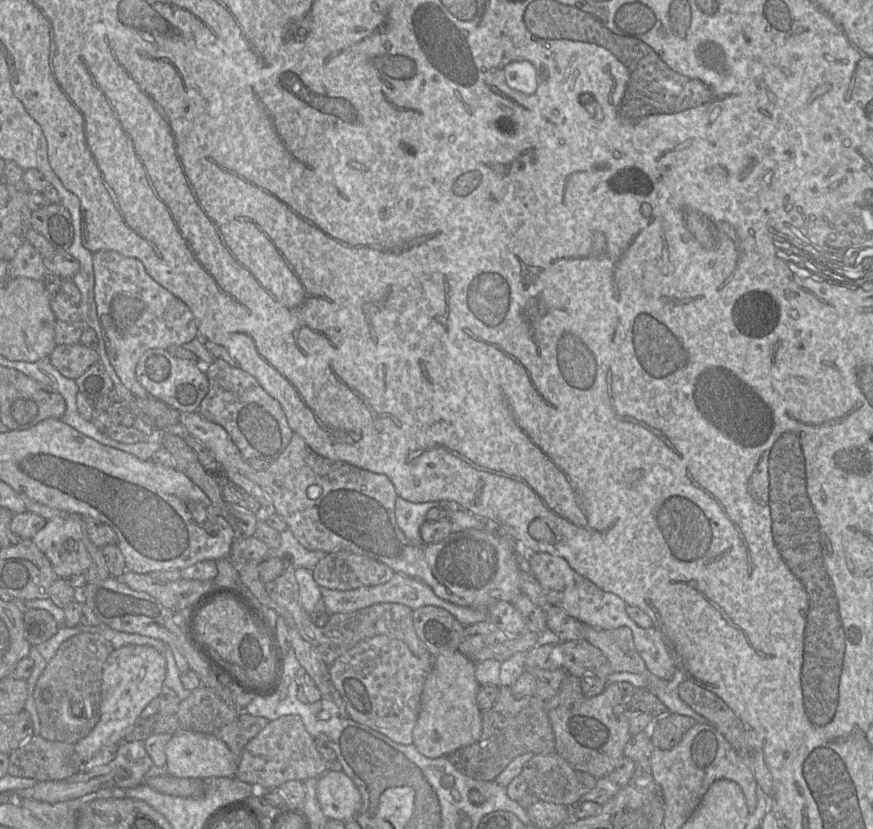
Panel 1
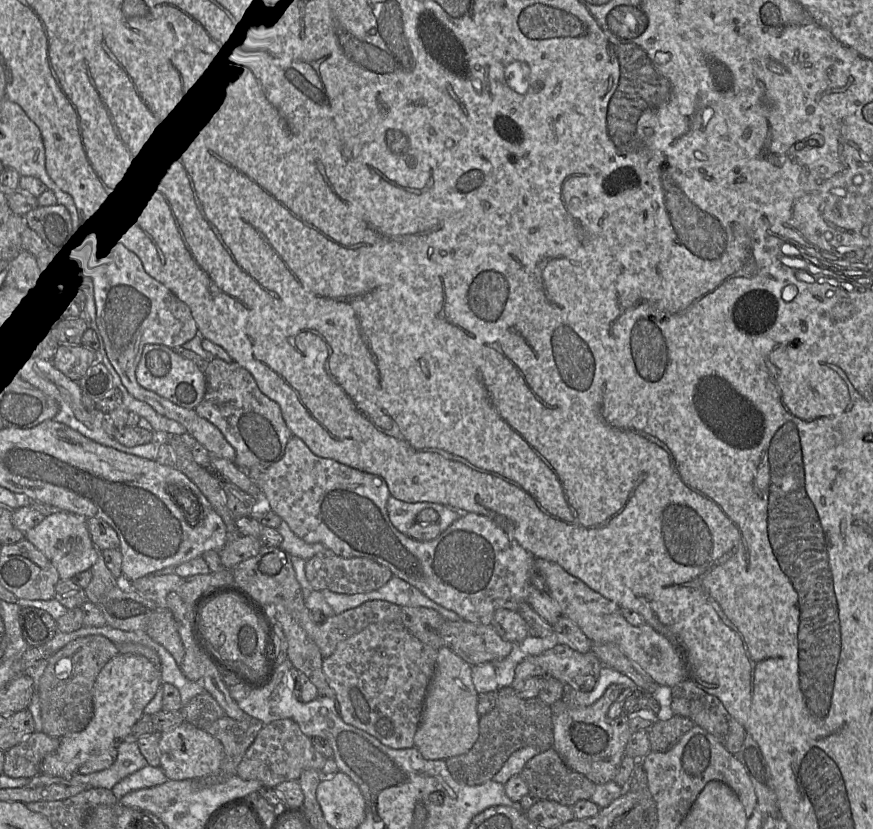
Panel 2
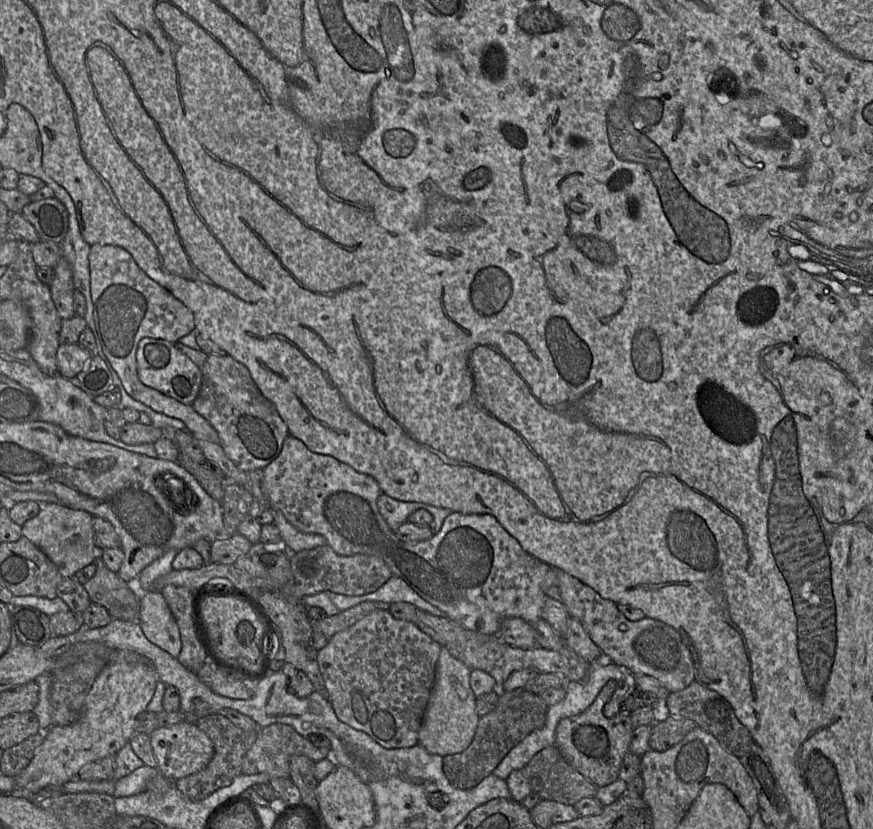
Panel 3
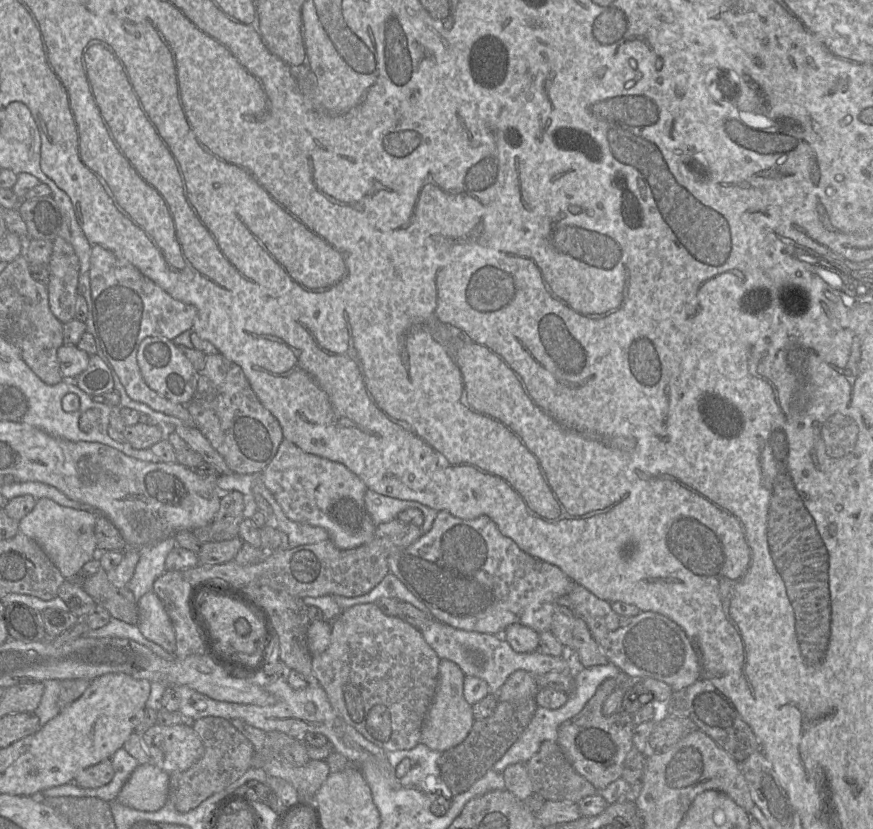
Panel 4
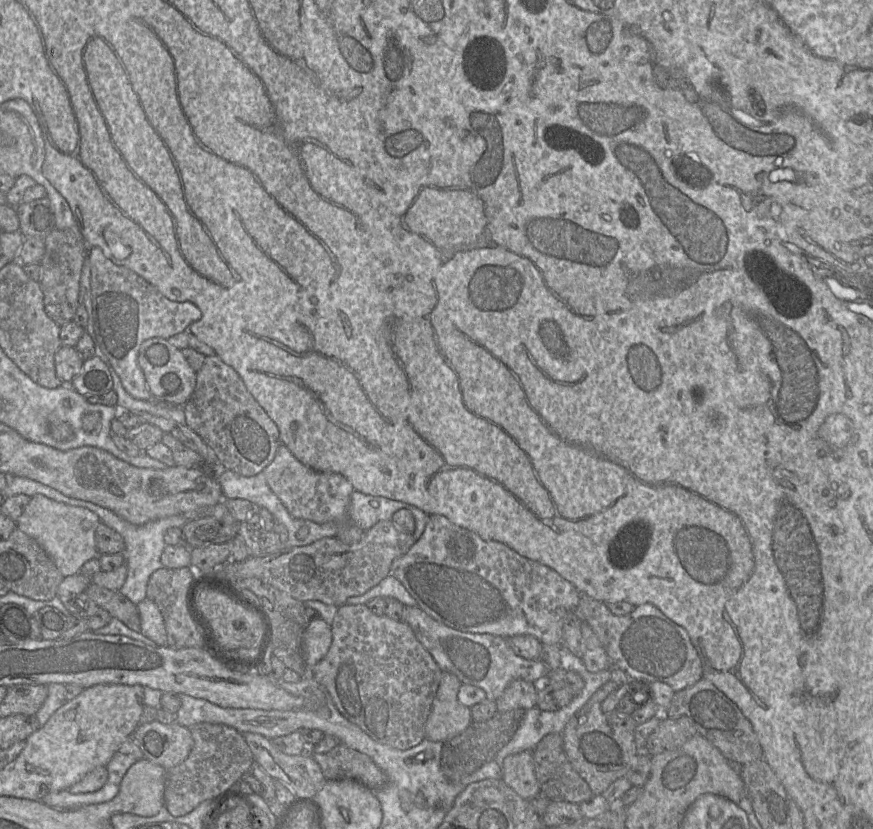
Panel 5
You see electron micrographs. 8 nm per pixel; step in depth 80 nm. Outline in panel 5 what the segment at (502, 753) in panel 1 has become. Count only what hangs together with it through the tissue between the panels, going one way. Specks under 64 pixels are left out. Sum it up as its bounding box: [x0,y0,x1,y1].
[440,709,525,783]

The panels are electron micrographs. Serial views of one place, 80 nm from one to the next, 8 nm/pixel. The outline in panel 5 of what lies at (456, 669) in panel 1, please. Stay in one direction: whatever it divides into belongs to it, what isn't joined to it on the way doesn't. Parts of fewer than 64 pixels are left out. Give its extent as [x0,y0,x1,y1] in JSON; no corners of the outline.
[425,672,471,742]

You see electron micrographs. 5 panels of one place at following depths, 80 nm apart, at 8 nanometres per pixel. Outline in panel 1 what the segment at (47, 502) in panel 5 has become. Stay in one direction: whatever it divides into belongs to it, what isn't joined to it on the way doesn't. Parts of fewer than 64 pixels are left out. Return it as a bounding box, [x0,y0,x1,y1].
[31,516,91,578]

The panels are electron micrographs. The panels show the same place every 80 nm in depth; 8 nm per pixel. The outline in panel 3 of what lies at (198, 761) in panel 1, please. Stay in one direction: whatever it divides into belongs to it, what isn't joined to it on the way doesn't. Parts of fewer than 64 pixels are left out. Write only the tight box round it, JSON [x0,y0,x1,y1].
[150,720,214,780]

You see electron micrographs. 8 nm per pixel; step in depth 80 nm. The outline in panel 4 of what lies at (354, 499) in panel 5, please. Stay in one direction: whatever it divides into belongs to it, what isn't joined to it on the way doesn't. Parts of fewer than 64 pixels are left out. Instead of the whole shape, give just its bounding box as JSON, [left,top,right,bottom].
[364,490,421,526]

